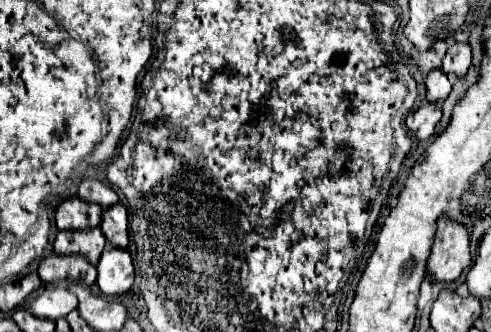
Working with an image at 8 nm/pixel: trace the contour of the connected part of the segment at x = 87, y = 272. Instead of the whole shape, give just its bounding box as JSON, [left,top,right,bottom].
[37,254,95,284]

